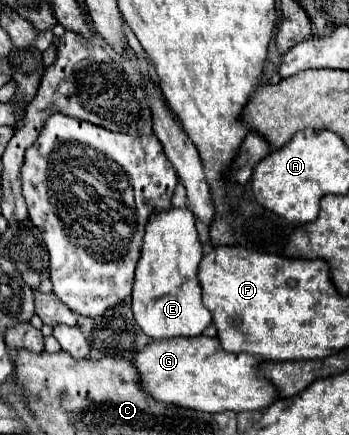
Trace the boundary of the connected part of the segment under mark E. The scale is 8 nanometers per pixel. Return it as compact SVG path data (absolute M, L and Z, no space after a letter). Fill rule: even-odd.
M171 208L167 212L159 212L147 224L147 232L143 238L141 258L135 272L135 286L133 286L133 318L139 328L151 340L167 340L167 338L193 338L199 336L211 324L211 312L205 308L201 300L201 284L197 278L199 262L203 258L203 246L197 236L193 212L189 208Z

